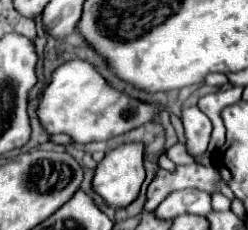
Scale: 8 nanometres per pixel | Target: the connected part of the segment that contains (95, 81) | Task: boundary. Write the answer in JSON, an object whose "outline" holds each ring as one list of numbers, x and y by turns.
{"outline":[[70,60,54,70,50,84,46,86,38,104,38,120,46,134,66,134,74,144,88,144,120,136,136,126,142,126,154,118,156,106,136,102,116,90,112,90,104,78,82,60]]}

